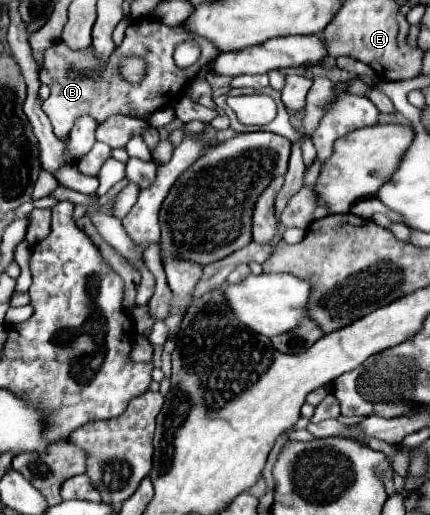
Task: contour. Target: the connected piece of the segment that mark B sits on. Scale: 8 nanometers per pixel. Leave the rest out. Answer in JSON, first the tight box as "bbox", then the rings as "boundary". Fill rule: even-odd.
{"bbox":[40,16,220,138],"boundary":[[[152,16],[130,22],[130,26],[126,28],[122,46],[118,50],[114,50],[106,68],[100,72],[100,76],[90,74],[90,72],[98,72],[98,60],[92,56],[90,48],[84,52],[70,52],[70,50],[66,50],[66,46],[62,46],[62,42],[56,42],[54,46],[50,46],[48,50],[42,52],[40,82],[50,86],[50,90],[52,90],[50,98],[44,100],[44,104],[42,104],[42,110],[48,114],[52,126],[54,126],[54,134],[58,138],[68,138],[68,132],[72,130],[78,114],[90,114],[90,116],[94,116],[94,120],[98,124],[102,124],[108,116],[114,116],[114,114],[146,116],[146,114],[152,114],[164,106],[168,106],[170,96],[178,98],[182,94],[184,86],[188,86],[194,80],[196,72],[202,66],[206,66],[208,62],[212,62],[218,54],[220,54],[220,50],[214,46],[214,42],[210,42],[198,34],[192,34],[188,30],[188,26],[184,26],[184,24],[168,26]],[[188,38],[194,38],[200,44],[202,56],[198,58],[196,64],[192,64],[188,68],[178,68],[174,64],[172,54],[174,54],[176,44],[182,40],[188,40]],[[128,56],[138,56],[146,62],[144,80],[138,84],[130,84],[128,80],[122,80],[122,76],[118,74],[120,60],[128,58]]]}

